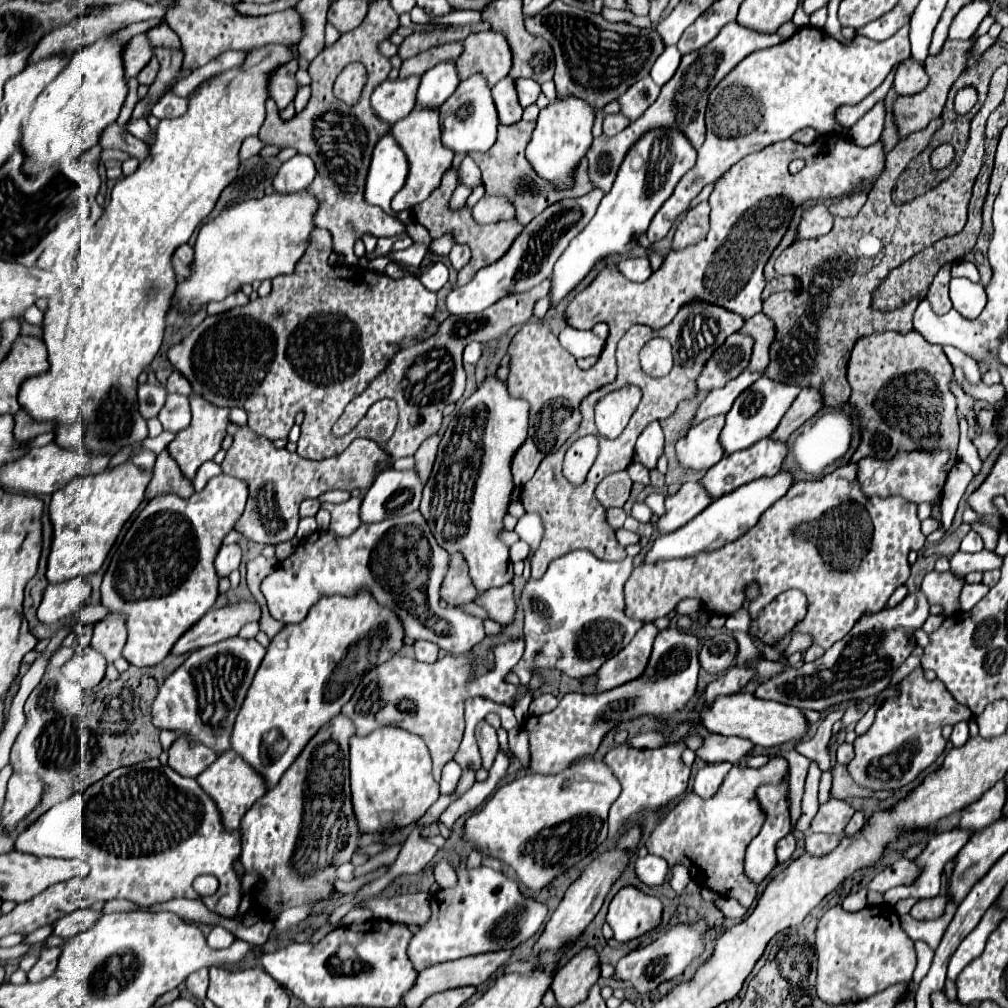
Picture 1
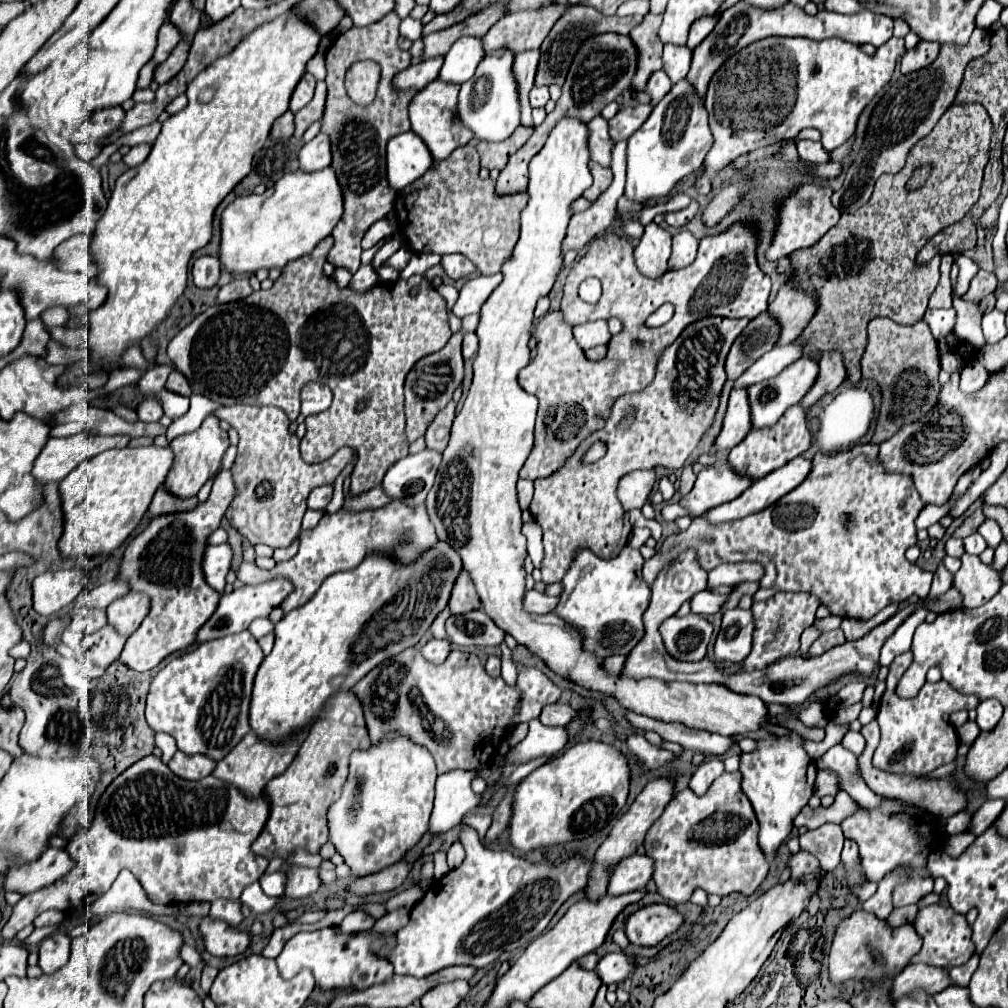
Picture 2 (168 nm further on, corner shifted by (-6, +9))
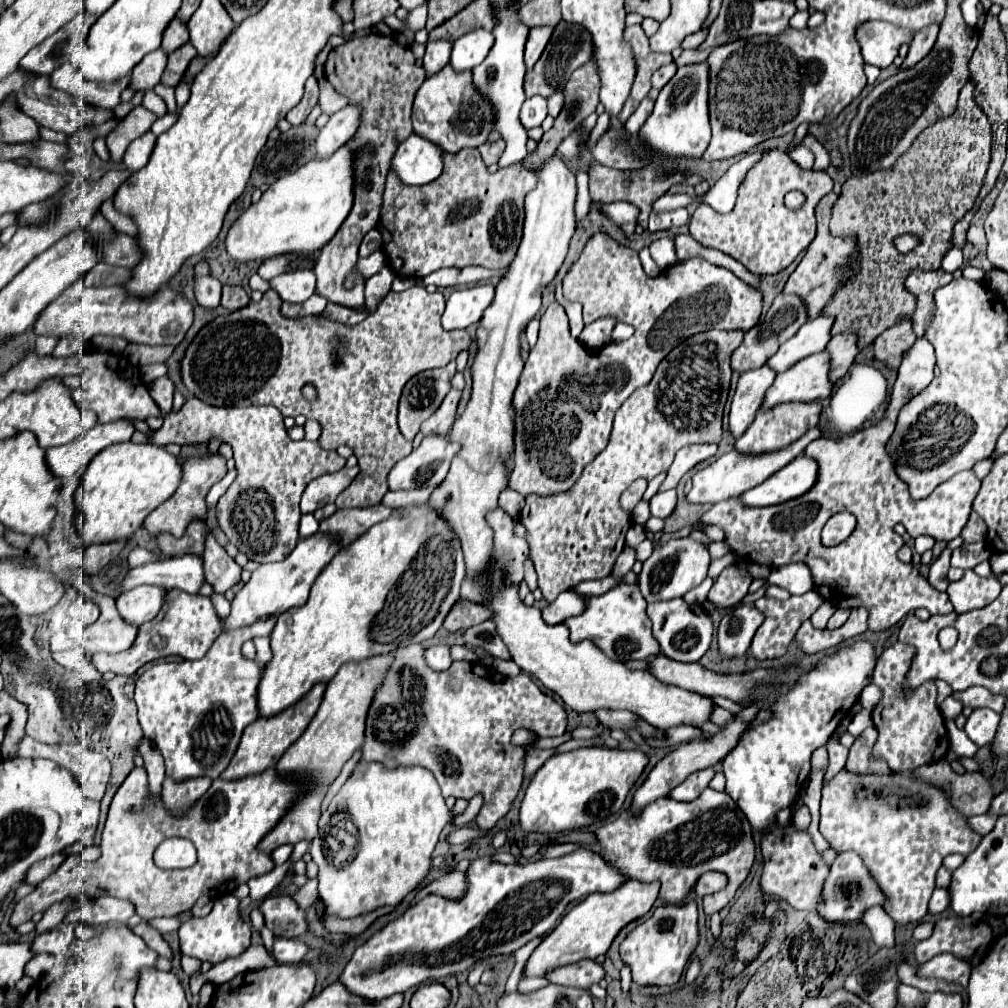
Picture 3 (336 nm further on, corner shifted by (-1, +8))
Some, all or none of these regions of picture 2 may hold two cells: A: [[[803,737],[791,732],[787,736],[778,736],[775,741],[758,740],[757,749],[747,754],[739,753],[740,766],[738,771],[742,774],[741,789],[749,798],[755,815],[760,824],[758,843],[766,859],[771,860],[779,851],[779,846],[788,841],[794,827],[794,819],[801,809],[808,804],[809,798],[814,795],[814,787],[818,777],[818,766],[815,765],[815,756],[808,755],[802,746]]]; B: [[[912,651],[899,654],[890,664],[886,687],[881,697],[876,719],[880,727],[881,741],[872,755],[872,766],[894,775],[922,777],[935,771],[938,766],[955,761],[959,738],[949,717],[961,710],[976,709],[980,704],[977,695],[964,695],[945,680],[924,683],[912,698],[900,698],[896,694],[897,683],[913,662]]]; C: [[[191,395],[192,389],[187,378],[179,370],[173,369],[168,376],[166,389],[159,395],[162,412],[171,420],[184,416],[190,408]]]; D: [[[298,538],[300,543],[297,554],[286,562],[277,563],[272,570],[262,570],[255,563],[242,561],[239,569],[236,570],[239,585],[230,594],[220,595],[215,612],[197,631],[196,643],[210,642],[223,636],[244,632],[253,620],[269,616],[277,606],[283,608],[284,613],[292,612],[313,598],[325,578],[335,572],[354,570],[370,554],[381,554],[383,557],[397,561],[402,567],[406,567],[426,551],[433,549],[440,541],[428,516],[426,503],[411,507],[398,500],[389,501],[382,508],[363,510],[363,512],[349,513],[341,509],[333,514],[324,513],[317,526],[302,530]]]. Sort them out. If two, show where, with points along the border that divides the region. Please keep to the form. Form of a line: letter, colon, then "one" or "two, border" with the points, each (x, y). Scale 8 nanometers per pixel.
A: one
B: one
C: two, border (165, 389), (171, 389), (189, 397)
D: two, border (239, 584), (256, 584), (278, 576), (283, 577), (291, 584), (292, 589), (280, 605)

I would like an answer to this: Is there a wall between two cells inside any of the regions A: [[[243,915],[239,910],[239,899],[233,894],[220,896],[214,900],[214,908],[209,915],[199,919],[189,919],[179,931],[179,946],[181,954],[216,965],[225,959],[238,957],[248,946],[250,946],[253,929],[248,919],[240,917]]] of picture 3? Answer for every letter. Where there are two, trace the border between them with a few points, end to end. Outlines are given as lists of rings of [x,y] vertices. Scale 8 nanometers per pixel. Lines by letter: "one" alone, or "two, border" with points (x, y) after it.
A: one

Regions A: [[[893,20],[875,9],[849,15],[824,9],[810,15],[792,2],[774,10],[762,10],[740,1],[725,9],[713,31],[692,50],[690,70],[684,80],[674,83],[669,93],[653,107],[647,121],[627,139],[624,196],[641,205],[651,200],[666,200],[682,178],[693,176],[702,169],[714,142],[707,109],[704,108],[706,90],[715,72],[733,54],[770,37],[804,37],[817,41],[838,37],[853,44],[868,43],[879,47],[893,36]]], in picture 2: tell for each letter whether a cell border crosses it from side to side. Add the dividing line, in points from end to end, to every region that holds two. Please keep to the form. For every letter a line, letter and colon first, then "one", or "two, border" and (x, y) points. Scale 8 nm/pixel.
A: two, border (684, 80), (692, 86), (703, 101)

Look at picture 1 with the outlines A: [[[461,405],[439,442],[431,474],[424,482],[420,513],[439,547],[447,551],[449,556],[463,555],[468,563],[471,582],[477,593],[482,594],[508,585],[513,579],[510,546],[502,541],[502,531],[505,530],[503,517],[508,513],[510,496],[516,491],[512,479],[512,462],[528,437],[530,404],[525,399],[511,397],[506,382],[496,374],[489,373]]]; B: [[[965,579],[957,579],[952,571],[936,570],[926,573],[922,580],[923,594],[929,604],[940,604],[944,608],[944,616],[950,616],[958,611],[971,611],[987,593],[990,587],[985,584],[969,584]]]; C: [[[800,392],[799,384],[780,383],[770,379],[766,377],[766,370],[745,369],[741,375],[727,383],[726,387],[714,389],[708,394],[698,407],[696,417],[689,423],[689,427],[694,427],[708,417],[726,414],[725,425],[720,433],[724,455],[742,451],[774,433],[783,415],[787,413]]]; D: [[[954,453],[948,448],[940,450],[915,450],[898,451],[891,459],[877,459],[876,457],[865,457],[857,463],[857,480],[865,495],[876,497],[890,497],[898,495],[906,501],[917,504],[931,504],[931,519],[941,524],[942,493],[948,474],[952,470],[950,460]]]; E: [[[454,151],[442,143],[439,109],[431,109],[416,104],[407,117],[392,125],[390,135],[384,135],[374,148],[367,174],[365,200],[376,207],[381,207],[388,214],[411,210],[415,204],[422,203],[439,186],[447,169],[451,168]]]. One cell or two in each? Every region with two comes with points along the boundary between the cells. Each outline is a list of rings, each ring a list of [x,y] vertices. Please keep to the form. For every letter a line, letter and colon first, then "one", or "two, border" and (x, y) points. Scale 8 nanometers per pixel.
A: one
B: two, border (964, 582), (959, 589), (957, 599), (959, 610)
C: two, border (765, 376), (761, 376), (748, 387), (732, 403), (726, 413)
D: one
E: two, border (390, 135), (402, 148), (408, 164), (405, 182), (389, 204), (393, 212)

